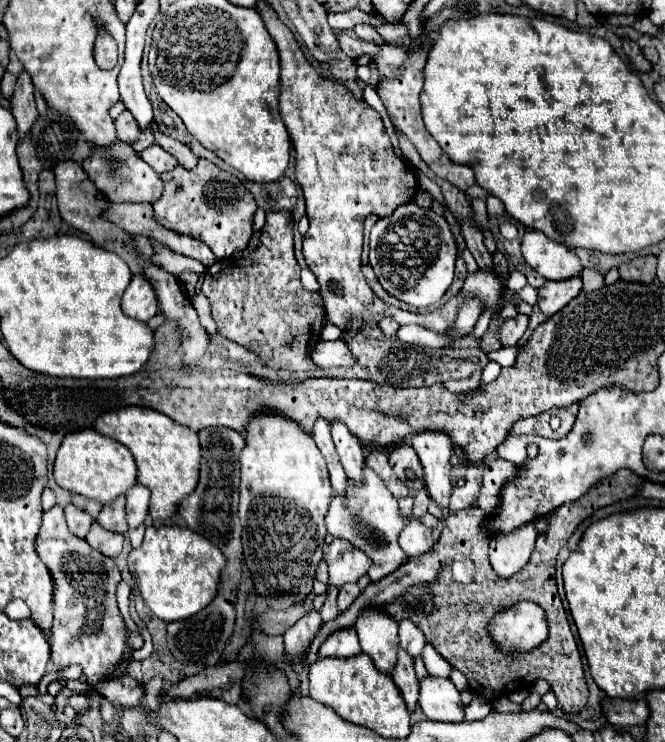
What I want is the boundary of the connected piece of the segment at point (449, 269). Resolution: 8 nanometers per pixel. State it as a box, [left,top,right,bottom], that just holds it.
[370,202,458,310]

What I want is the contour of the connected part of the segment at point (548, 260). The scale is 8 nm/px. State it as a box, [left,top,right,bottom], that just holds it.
[522,230,582,280]

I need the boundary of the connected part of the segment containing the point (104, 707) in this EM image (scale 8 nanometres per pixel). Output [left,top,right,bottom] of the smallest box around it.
[100,696,116,724]

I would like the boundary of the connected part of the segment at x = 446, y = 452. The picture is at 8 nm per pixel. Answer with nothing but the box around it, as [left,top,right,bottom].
[408,432,454,508]

